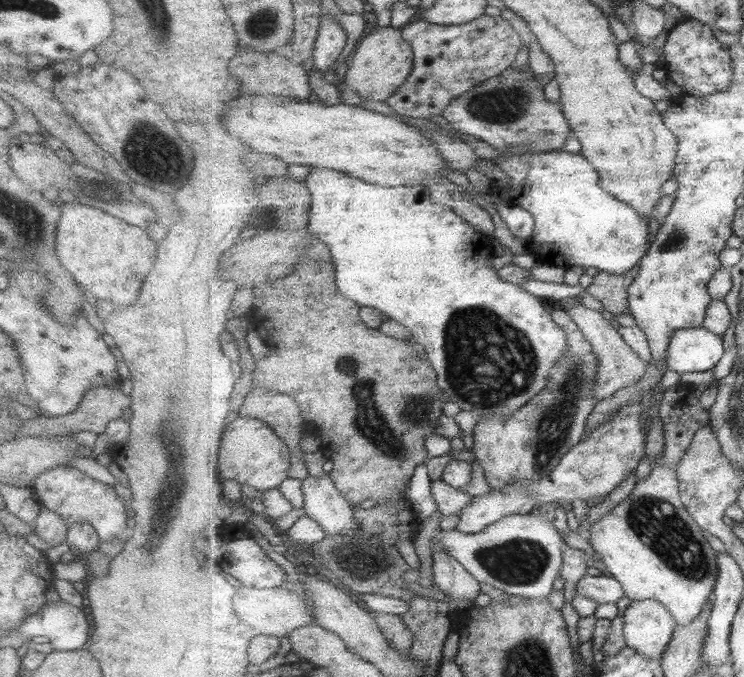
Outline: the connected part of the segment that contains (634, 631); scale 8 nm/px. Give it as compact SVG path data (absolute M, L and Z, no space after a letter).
M657 600L633 601L623 618L626 648L661 661L678 628L669 610Z

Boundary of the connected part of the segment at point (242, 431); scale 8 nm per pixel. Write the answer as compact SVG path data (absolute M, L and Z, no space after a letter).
M231 417L223 432L219 452L219 468L222 478L238 486L247 484L260 491L273 490L290 477L291 452L287 444L265 421L258 418Z

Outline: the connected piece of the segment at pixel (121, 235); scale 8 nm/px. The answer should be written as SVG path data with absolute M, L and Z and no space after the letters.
M59 202L61 208L61 218L57 224L57 240L55 240L55 252L61 266L77 280L77 284L84 292L91 292L94 298L105 298L109 302L117 302L123 306L131 306L137 296L139 296L139 286L143 280L139 276L145 276L155 260L155 244L153 240L145 234L145 230L129 226L121 222L119 218L113 218L101 210L95 210L91 206L72 203Z

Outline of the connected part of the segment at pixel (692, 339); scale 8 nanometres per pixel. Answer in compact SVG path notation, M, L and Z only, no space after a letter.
M705 327L677 330L669 342L668 369L679 375L707 372L717 366L723 352L723 338Z

